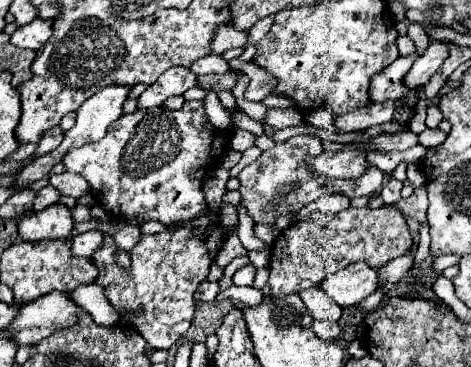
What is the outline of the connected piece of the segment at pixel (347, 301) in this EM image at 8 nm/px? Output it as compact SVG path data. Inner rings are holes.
M356 262L330 274L322 282L322 288L340 308L352 308L368 294L372 294L376 290L376 284L376 272L366 264Z

